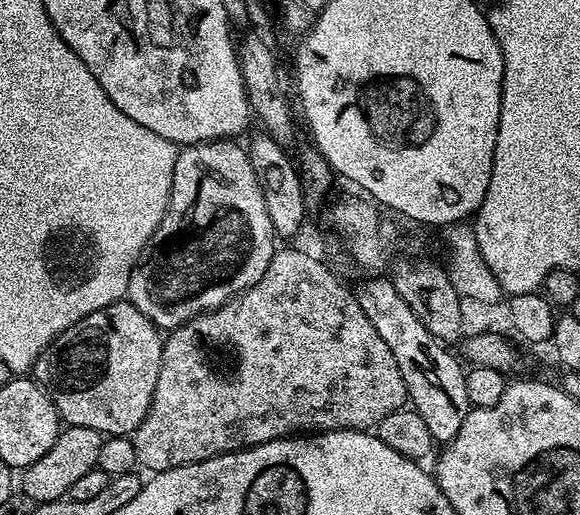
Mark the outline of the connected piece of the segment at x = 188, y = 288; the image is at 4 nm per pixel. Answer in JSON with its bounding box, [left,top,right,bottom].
[127,139,275,331]

